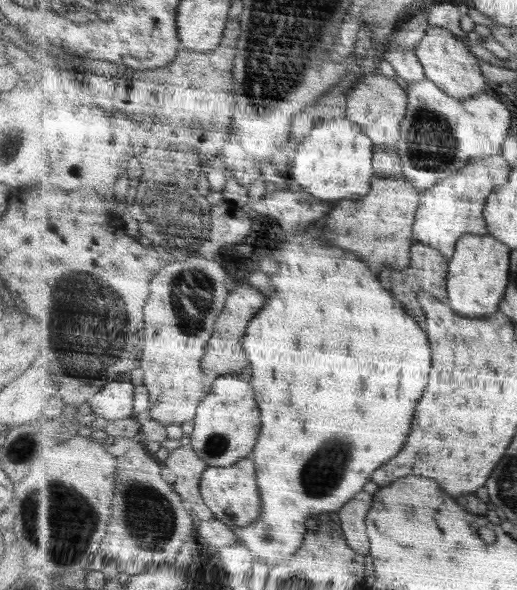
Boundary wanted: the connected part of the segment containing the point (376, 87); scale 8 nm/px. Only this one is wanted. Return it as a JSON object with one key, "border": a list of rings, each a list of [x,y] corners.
{"border":[[[377,70],[365,75],[348,93],[346,115],[371,137],[375,145],[396,145],[402,136],[401,126],[408,114],[409,100],[403,82]]]}

